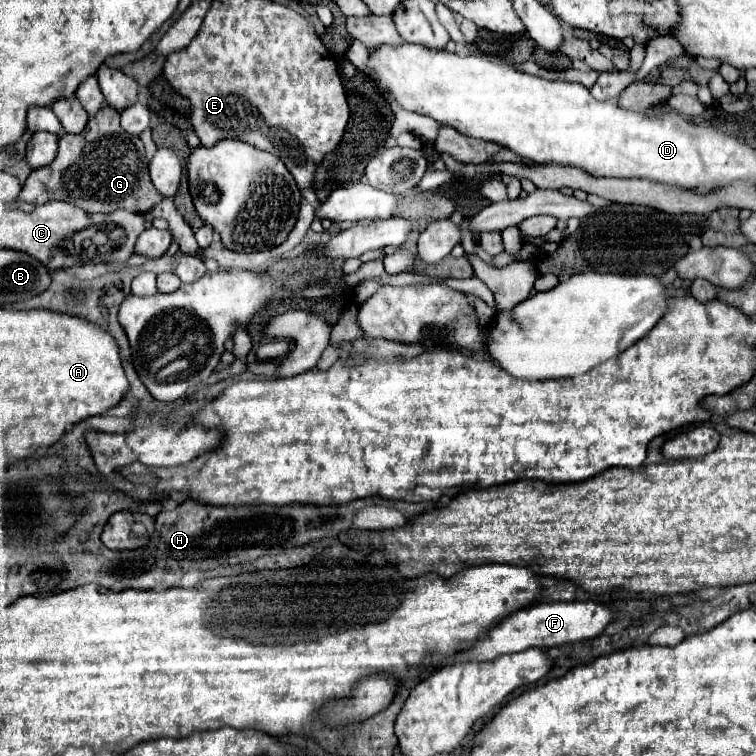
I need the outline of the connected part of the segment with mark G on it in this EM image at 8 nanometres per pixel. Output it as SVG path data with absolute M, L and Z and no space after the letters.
M103 105L101 111L89 119L85 131L77 135L67 133L59 139L59 153L53 163L31 171L17 199L35 205L61 199L87 213L111 213L117 209L145 213L153 209L163 195L151 185L141 139L121 129L119 111Z

